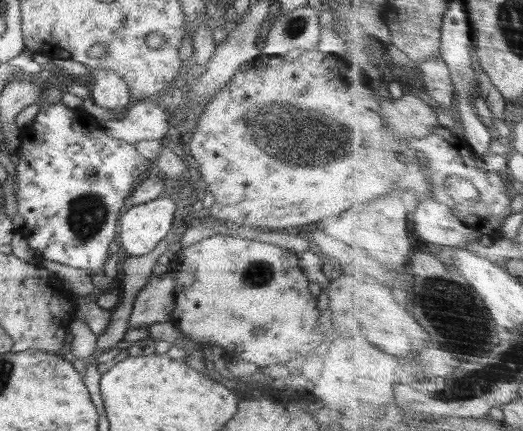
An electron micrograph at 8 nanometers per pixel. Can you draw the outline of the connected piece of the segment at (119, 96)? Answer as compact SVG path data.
M95 70L89 78L92 79L93 82L90 87L90 98L97 106L121 114L134 101L128 90L128 85L125 84L115 72L111 72L111 70Z

